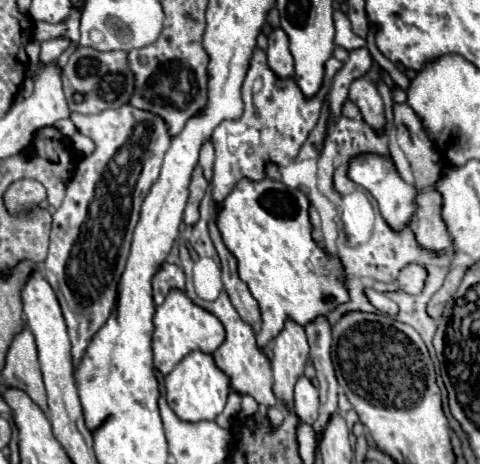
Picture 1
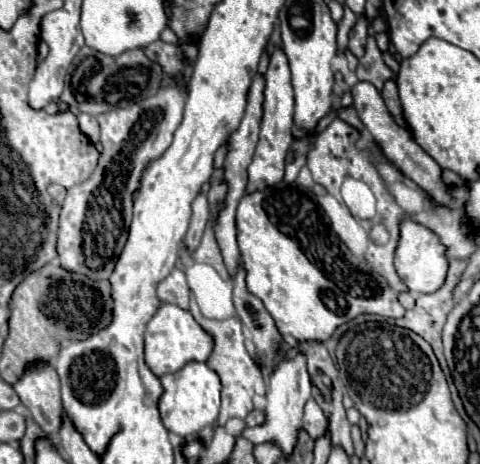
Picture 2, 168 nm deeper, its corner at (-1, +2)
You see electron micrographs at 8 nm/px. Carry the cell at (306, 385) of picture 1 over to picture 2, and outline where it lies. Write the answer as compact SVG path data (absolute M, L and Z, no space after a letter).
M309 398L305 404L305 414L303 414L303 428L309 432L311 438L317 438L325 432L327 428L327 418L323 414L323 410L319 408L319 404Z

